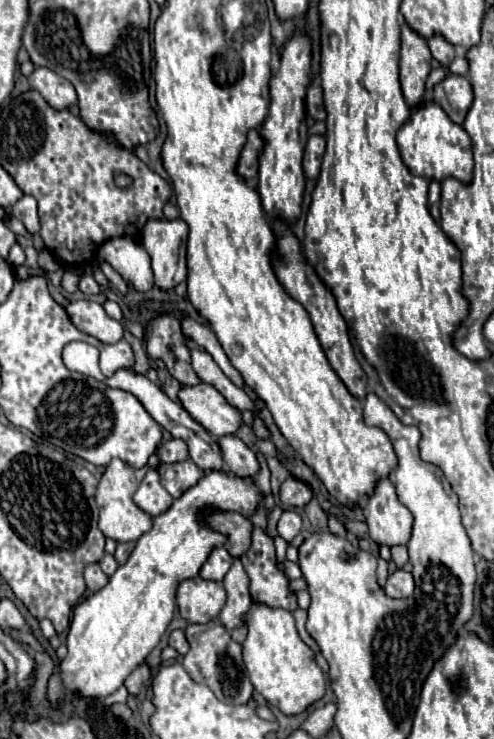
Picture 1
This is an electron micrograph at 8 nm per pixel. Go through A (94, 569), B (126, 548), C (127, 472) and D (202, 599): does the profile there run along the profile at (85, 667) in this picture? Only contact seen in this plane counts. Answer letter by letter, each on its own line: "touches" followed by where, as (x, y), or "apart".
A: touches (100, 588)
B: touches (129, 555)
C: touches (147, 531)
D: touches (179, 585)

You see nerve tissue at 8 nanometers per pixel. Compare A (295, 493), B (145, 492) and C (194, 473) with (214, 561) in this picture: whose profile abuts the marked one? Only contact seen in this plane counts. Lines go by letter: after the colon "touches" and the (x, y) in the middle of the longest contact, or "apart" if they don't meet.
A: apart
B: apart
C: apart

